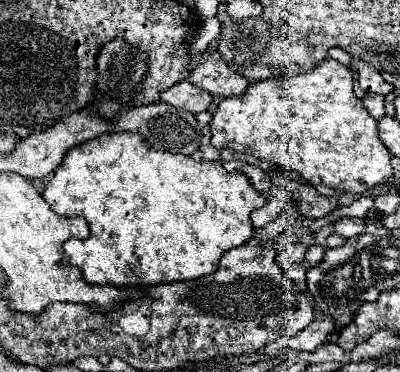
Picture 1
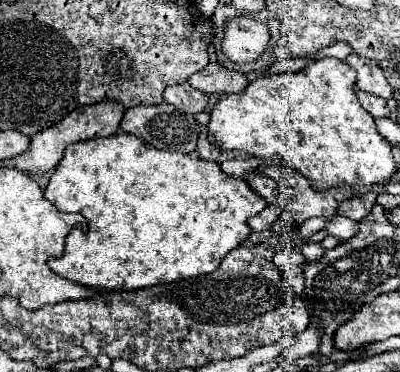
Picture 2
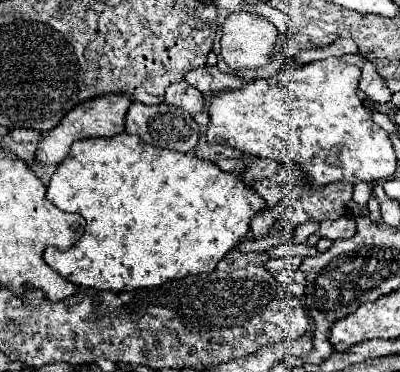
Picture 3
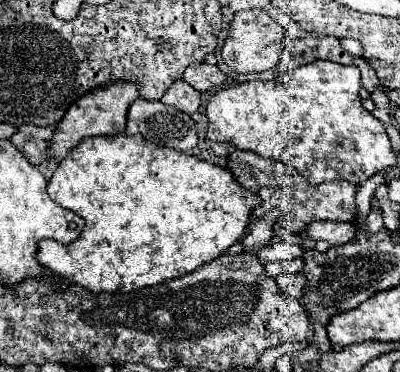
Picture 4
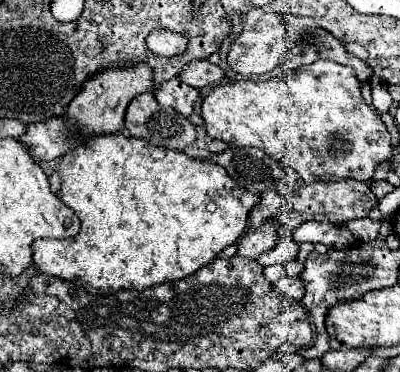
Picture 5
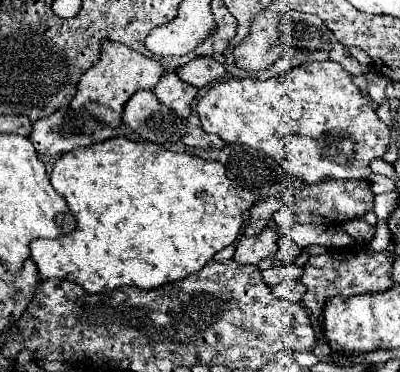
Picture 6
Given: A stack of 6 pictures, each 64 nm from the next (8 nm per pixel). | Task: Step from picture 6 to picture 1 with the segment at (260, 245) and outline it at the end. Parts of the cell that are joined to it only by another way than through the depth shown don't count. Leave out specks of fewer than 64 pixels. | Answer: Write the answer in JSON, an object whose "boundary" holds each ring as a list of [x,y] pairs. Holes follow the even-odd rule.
{"boundary":[[[272,198],[264,208],[260,208],[258,212],[252,212],[252,224],[254,228],[264,228],[268,222],[276,220],[278,218],[278,202],[276,198]]]}

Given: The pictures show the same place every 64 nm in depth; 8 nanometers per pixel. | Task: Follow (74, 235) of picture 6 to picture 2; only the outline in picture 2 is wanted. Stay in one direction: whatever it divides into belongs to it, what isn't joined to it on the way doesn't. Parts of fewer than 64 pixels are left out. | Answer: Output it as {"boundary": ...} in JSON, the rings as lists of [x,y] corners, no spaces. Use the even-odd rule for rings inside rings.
{"boundary":[[[118,132],[112,138],[92,138],[92,140],[70,144],[66,148],[64,158],[60,160],[60,164],[56,166],[56,170],[52,174],[52,178],[50,178],[50,182],[48,182],[46,190],[44,190],[44,196],[59,211],[80,213],[88,222],[88,232],[84,233],[79,229],[74,229],[73,233],[69,233],[62,256],[48,260],[50,268],[56,274],[60,274],[62,278],[68,278],[72,282],[84,284],[88,288],[102,288],[102,290],[136,290],[136,288],[148,288],[148,286],[156,286],[156,284],[166,284],[166,282],[176,282],[176,280],[184,280],[184,278],[192,278],[192,276],[210,274],[220,266],[220,262],[224,260],[224,256],[232,248],[240,246],[242,240],[246,240],[246,236],[250,234],[248,218],[256,216],[260,210],[266,208],[266,200],[260,194],[256,194],[248,186],[246,180],[224,174],[218,164],[206,162],[206,160],[196,160],[196,158],[190,158],[186,154],[156,150],[156,148],[144,144],[138,136],[132,136],[132,134],[126,134],[126,132]]]}

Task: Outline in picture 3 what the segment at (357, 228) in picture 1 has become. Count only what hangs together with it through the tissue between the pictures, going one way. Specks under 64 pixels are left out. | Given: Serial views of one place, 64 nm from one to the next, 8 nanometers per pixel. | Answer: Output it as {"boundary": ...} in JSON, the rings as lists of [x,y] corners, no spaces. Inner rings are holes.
{"boundary":[[[342,216],[340,220],[324,220],[318,224],[316,234],[328,240],[346,240],[356,234],[356,222],[352,216]]]}

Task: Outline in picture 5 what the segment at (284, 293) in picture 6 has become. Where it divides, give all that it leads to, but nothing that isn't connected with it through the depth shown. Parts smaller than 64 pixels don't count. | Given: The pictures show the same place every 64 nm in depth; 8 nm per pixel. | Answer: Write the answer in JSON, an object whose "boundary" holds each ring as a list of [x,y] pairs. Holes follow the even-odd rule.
{"boundary":[[[282,276],[278,282],[276,282],[276,290],[286,294],[288,298],[300,302],[302,296],[304,296],[304,284],[300,280],[300,276],[294,276],[294,278],[288,278],[288,276]]]}

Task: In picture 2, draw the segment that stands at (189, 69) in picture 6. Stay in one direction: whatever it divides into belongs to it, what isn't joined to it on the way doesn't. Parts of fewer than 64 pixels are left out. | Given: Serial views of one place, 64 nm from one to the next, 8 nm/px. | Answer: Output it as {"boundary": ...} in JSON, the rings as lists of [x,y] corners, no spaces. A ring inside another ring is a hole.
{"boundary":[[[218,62],[208,64],[204,70],[192,74],[188,78],[190,86],[204,94],[232,94],[242,92],[248,84],[248,78],[240,72],[226,70]]]}

